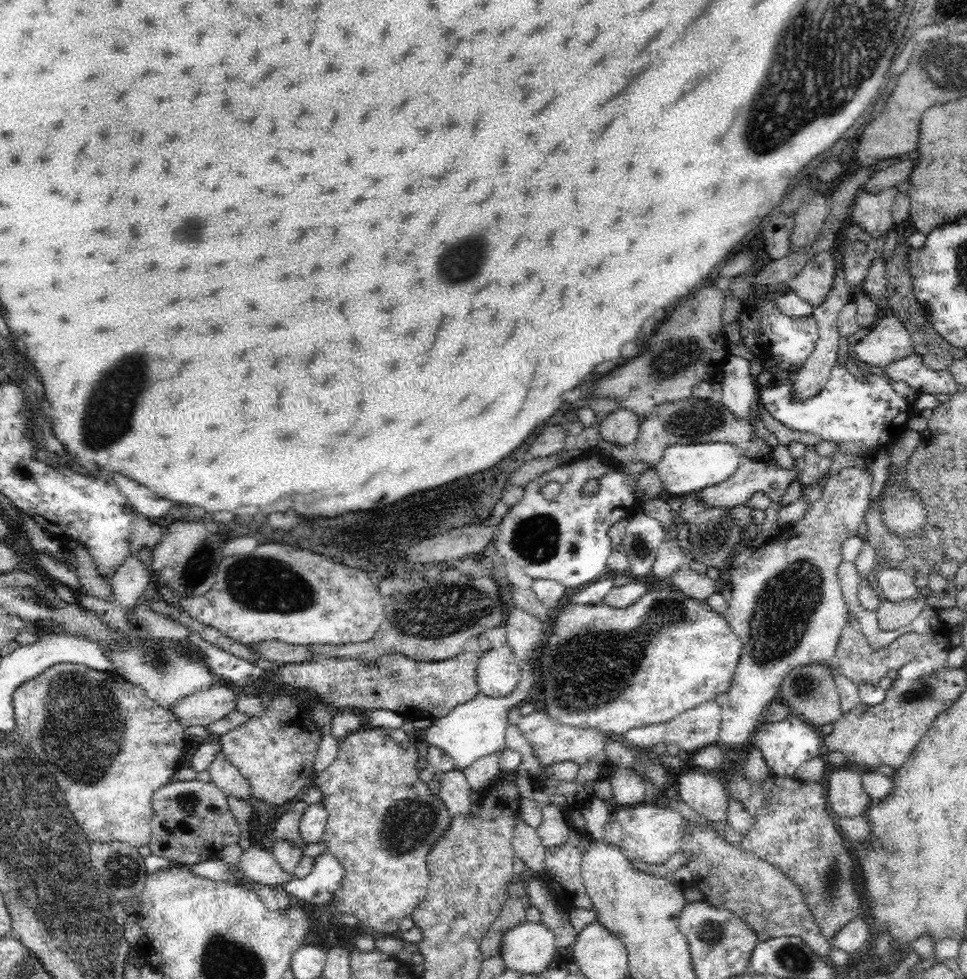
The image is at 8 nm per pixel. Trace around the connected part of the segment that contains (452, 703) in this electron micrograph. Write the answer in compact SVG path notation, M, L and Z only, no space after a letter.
M464 650L462 654L458 654L458 656L450 658L450 660L444 660L444 662L422 662L422 660L412 660L412 658L408 658L408 656L400 654L400 652L394 652L394 654L388 654L388 656L378 658L376 662L354 660L354 658L342 658L342 660L338 660L338 658L322 658L322 660L314 660L314 662L302 662L302 664L282 664L282 666L278 666L278 668L274 668L274 670L268 670L268 672L274 672L284 684L290 684L290 686L296 686L296 688L316 690L316 692L318 692L318 700L322 700L326 706L334 708L336 712L342 712L342 710L366 710L366 712L370 712L370 710L380 710L380 708L384 708L384 710L394 710L394 712L402 714L406 720L408 720L408 718L410 718L410 720L416 720L416 718L432 718L432 720L438 720L438 718L448 716L458 704L466 704L466 702L474 700L474 698L480 694L480 686L478 686L478 682L476 682L476 666L478 666L478 662L480 662L480 656L482 656L482 654L466 652L466 650Z

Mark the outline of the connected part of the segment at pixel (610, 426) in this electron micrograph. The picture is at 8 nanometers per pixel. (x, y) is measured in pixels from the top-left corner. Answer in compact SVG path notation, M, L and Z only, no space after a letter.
M616 408L612 414L608 414L600 422L600 438L606 442L612 442L616 446L630 446L636 442L640 434L640 418L628 408Z

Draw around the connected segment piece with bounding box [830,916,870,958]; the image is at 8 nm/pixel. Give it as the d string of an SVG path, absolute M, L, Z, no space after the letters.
M866 916L854 918L852 922L848 922L832 940L830 944L842 952L846 952L850 958L854 958L856 952L864 950L864 946L868 944L870 938L870 926L866 922Z

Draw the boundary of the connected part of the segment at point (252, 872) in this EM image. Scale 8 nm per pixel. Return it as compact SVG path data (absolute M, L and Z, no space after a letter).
M248 846L242 852L242 856L238 860L238 866L240 866L240 870L244 872L246 878L250 878L254 882L260 882L260 884L268 884L268 886L278 886L278 884L296 880L294 872L286 874L282 870L274 852L260 850L258 846Z

